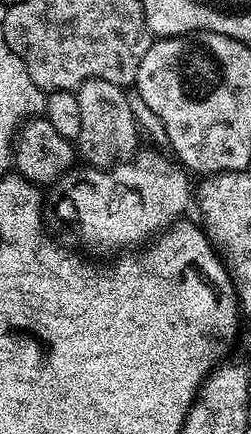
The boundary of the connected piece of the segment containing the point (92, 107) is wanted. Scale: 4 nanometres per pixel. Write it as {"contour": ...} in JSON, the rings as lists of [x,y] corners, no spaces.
{"contour":[[[87,79],[81,87],[76,88],[75,93],[78,97],[80,118],[78,151],[83,162],[91,167],[103,169],[112,166],[114,157],[131,156],[137,147],[136,115],[132,112],[131,101],[128,100],[129,92],[110,81]]]}

